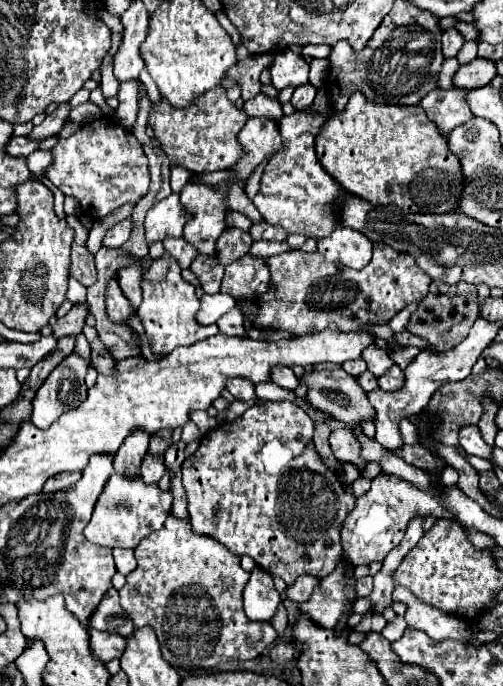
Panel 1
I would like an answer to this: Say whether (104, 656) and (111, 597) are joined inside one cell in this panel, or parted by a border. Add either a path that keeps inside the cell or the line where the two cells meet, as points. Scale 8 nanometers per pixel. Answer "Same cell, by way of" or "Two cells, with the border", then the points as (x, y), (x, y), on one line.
Two cells, with the border (91, 629), (95, 629), (98, 631), (107, 631), (110, 633), (117, 633), (118, 635), (127, 638)

